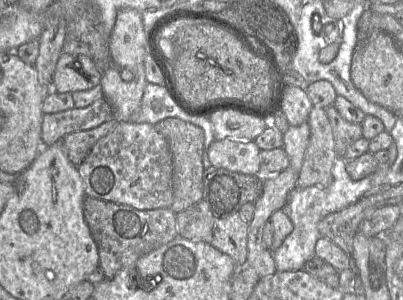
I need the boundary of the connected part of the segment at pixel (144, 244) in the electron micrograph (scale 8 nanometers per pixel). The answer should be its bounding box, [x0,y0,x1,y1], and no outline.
[84,196,179,279]

